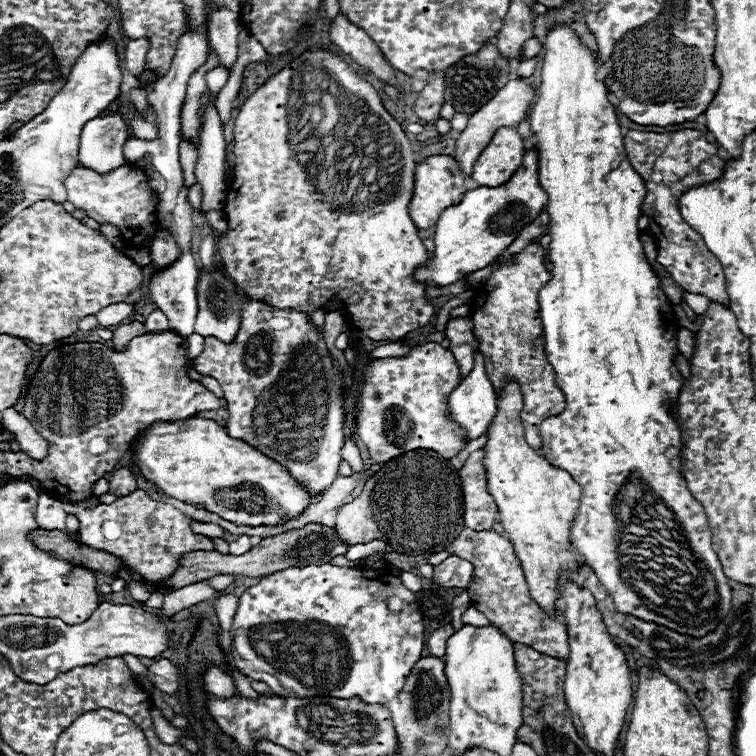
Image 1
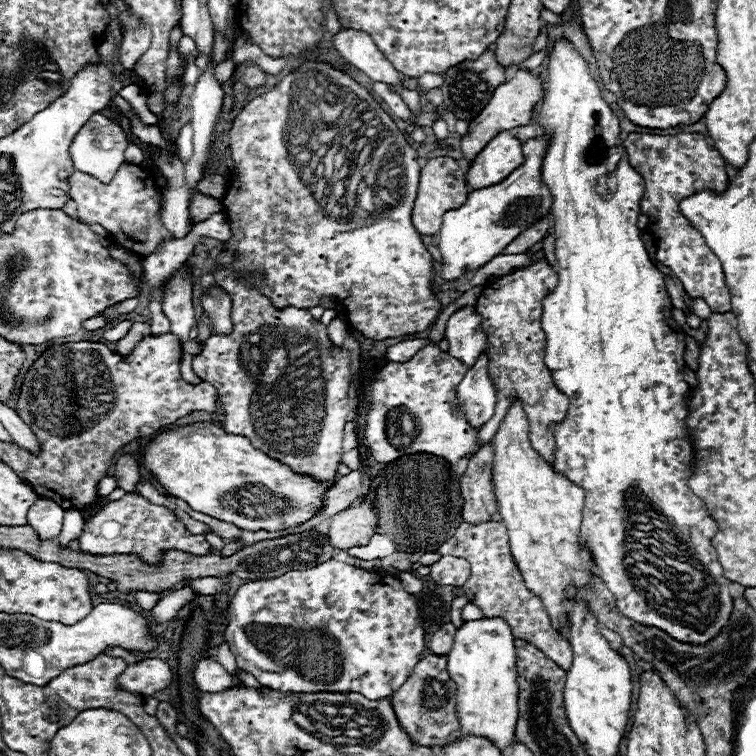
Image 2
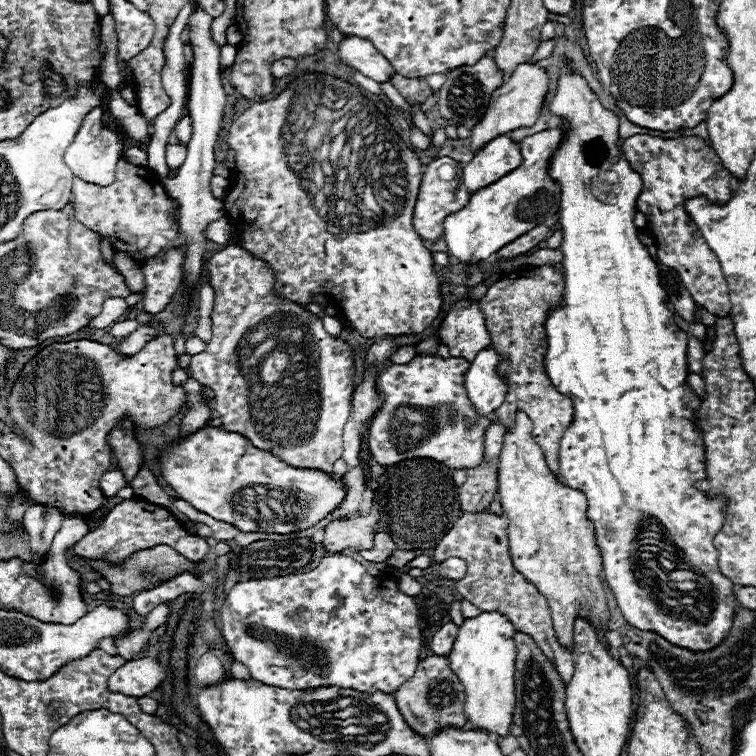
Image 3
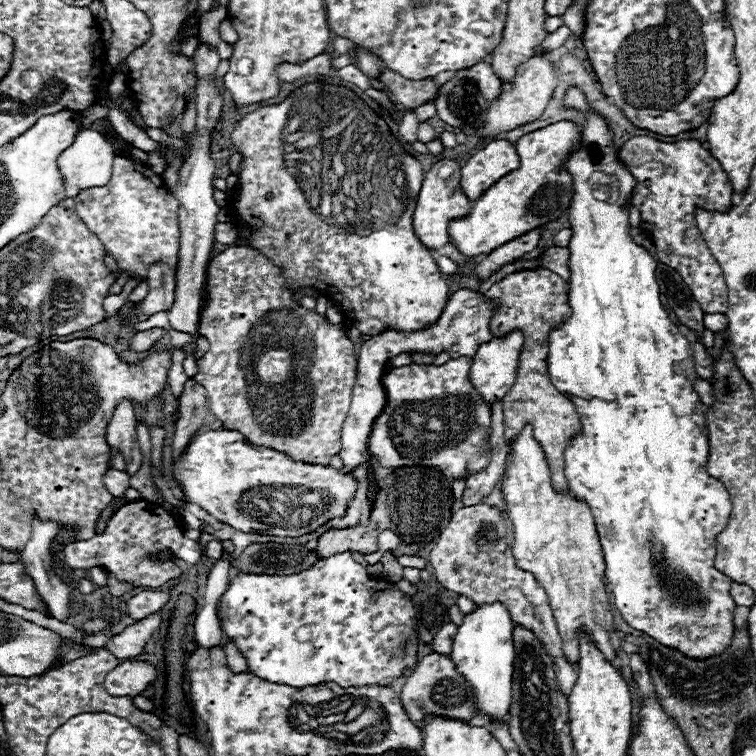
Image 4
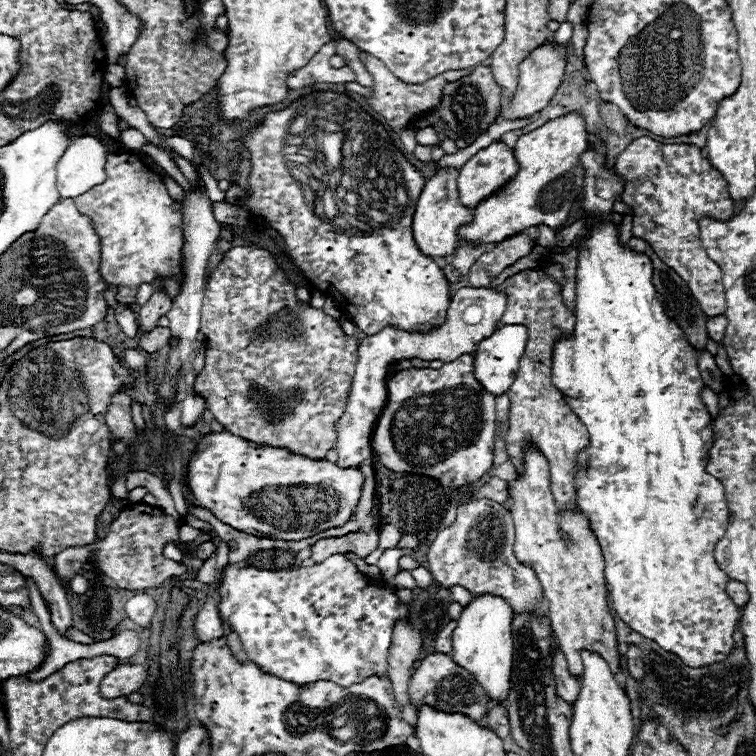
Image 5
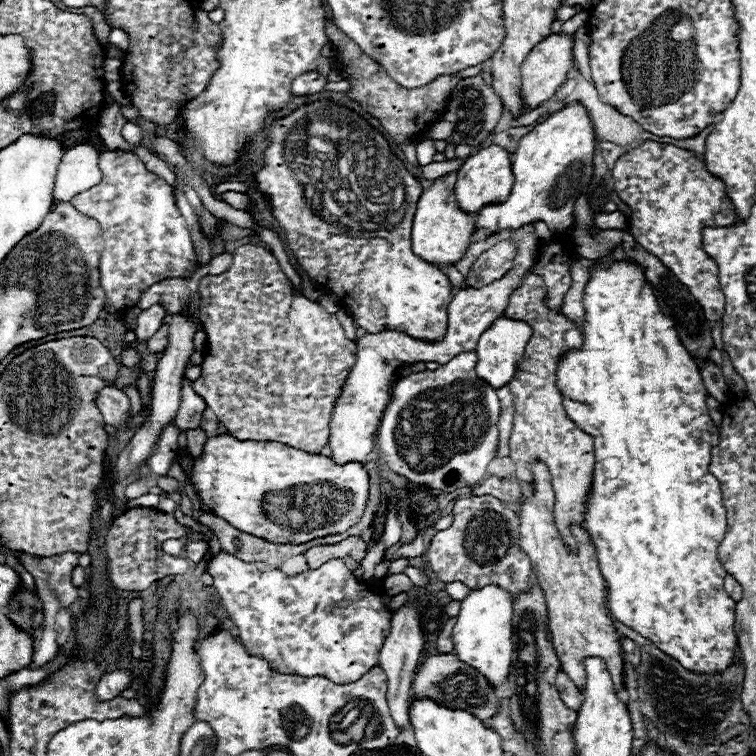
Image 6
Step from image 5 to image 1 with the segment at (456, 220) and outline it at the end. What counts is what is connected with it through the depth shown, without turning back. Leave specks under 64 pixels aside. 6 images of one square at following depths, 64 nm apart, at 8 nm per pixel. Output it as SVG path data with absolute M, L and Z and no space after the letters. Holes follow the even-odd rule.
M436 154L428 156L422 162L416 164L414 168L414 190L412 190L412 200L408 204L410 218L418 228L432 228L438 222L438 216L444 208L454 206L462 200L466 186L464 186L466 176L460 172L456 160L446 154Z

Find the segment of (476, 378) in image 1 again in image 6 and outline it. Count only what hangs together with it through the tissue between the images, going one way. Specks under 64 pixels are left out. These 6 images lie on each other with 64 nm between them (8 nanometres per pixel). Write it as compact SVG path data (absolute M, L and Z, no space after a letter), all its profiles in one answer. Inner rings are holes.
M500 316L490 330L486 330L480 340L478 340L478 348L476 348L476 354L478 354L478 362L476 362L476 376L486 380L494 390L506 386L514 374L516 374L516 368L524 356L524 348L528 344L532 336L532 328L526 324L526 322L518 322L518 320L508 320L506 316Z

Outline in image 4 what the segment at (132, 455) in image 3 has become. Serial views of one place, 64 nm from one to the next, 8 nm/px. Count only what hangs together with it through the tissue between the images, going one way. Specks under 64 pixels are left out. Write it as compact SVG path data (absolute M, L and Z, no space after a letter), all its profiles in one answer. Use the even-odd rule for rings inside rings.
M124 400L116 408L114 418L108 424L106 442L124 456L126 472L130 476L136 474L140 468L140 462L142 462L142 454L140 454L140 446L138 446L138 438L136 438L136 414L128 400Z

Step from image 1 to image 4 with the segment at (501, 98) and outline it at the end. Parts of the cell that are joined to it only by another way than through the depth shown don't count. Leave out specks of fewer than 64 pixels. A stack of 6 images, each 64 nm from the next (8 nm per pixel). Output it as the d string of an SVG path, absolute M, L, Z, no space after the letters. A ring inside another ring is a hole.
M536 54L528 62L522 62L516 70L516 78L514 78L512 86L508 90L502 90L500 96L494 98L494 104L490 106L486 124L480 130L478 138L498 136L500 132L508 132L508 130L520 128L528 122L534 122L544 112L556 86L558 86L558 70L548 62L546 54Z

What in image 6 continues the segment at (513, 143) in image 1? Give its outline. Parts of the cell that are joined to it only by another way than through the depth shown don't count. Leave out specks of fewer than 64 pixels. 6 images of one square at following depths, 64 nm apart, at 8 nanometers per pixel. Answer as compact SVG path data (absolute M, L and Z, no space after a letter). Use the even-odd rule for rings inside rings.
M488 146L470 156L464 166L458 170L458 182L456 182L456 200L458 206L464 212L478 212L482 206L492 204L492 202L502 202L508 198L510 188L514 182L512 174L512 158L510 152L504 150L502 146Z

